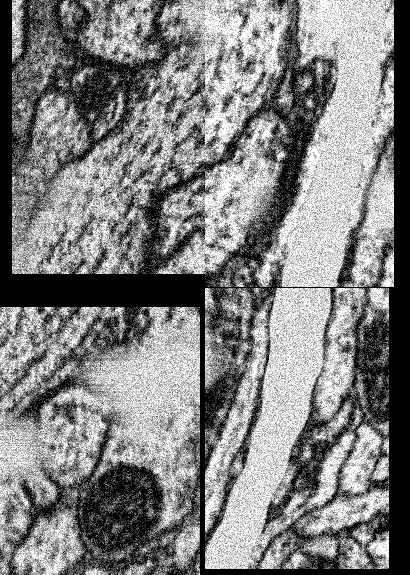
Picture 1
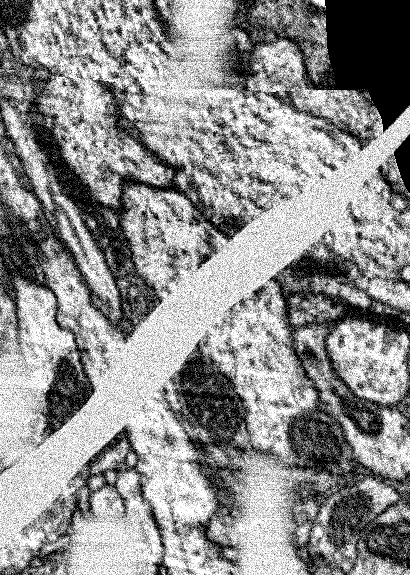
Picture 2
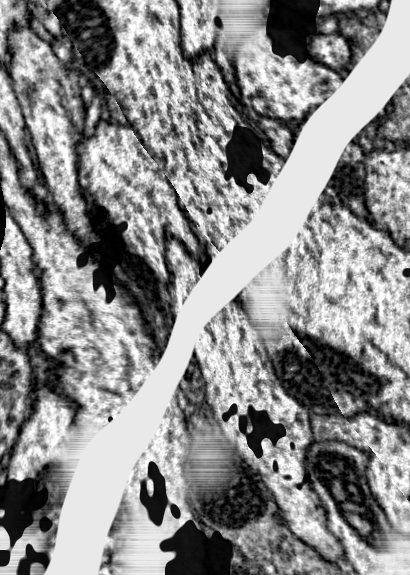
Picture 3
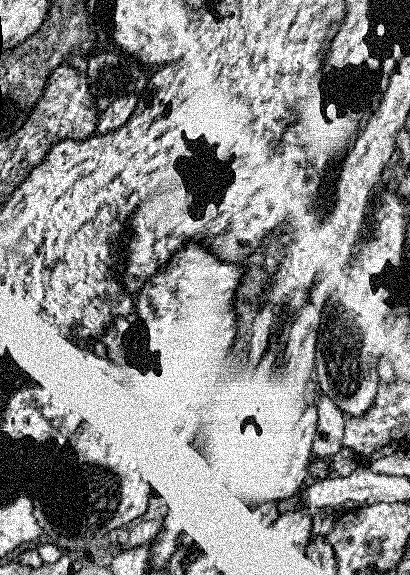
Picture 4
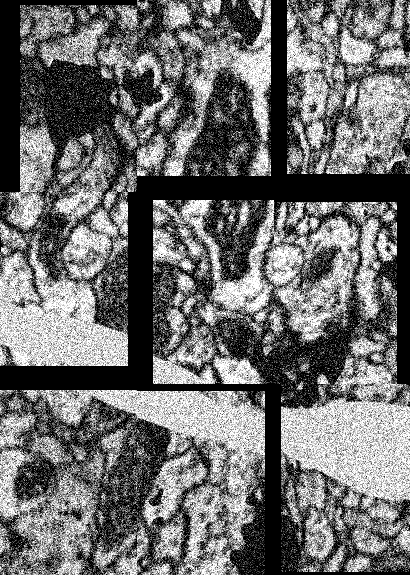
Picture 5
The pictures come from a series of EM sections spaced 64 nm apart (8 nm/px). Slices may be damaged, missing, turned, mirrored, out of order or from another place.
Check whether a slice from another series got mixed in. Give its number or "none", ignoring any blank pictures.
5

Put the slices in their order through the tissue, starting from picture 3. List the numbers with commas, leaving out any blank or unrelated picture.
3, 2, 1, 4

